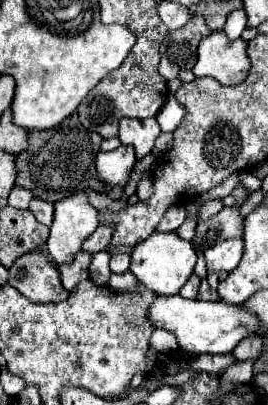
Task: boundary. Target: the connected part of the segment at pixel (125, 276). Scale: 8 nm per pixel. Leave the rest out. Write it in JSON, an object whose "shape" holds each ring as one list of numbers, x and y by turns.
{"shape":[[123,272,123,274,113,274,109,280,109,286,113,290,133,290,135,286,139,286,139,280,135,278,135,274,131,272]]}

